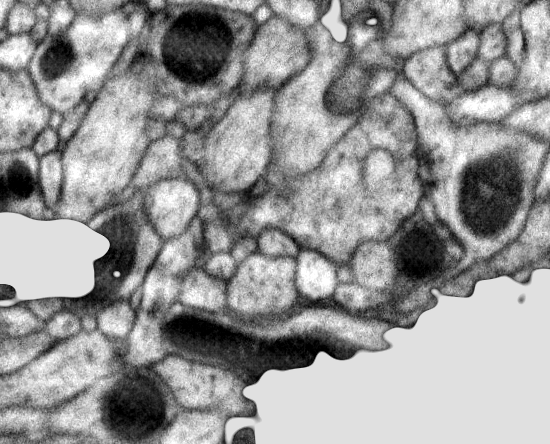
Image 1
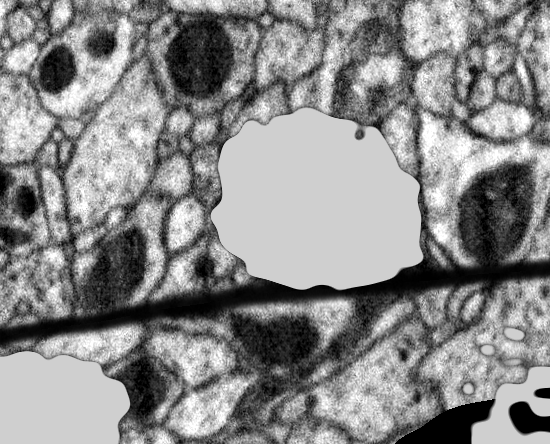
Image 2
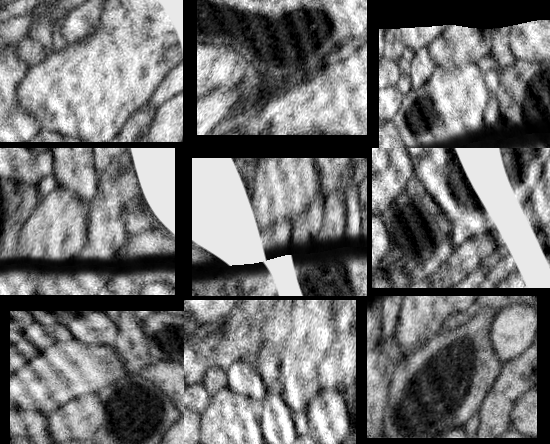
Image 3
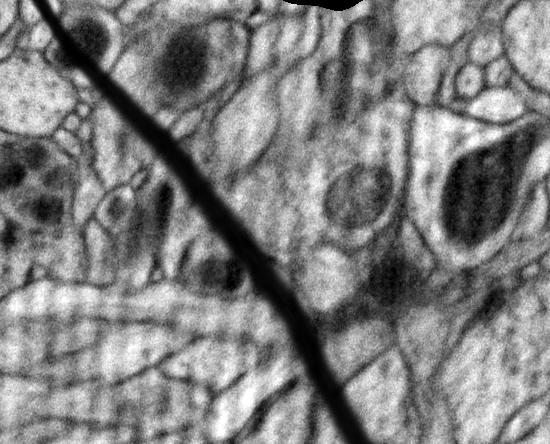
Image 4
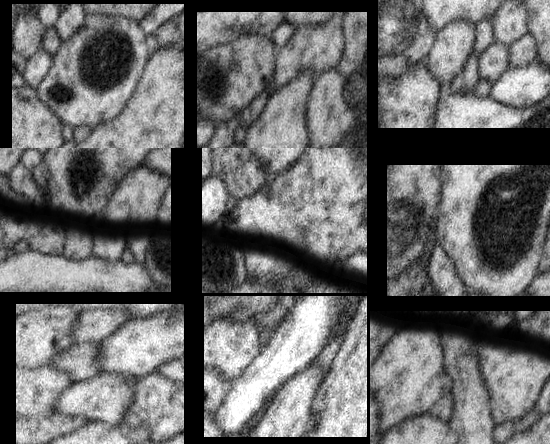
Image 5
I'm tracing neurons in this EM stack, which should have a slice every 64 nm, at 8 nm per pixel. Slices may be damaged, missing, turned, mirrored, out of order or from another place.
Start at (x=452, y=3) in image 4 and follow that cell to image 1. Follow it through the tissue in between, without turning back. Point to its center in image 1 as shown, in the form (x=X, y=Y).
(x=432, y=19)

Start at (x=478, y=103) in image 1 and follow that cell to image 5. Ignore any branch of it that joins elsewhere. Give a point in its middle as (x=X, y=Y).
(x=524, y=87)

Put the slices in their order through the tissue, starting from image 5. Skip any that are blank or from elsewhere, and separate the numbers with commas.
5, 4, 2, 3, 1

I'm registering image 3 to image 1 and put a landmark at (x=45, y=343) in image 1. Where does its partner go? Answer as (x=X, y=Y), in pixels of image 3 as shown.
(x=25, y=352)

